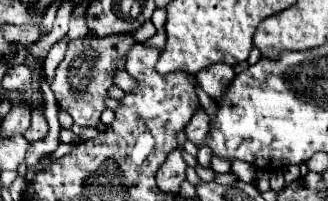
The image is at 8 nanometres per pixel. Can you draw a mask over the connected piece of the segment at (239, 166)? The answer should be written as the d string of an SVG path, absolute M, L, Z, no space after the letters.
M232 161L232 171L234 171L234 175L238 175L238 179L242 179L246 183L254 183L254 179L256 179L254 167L244 161Z

